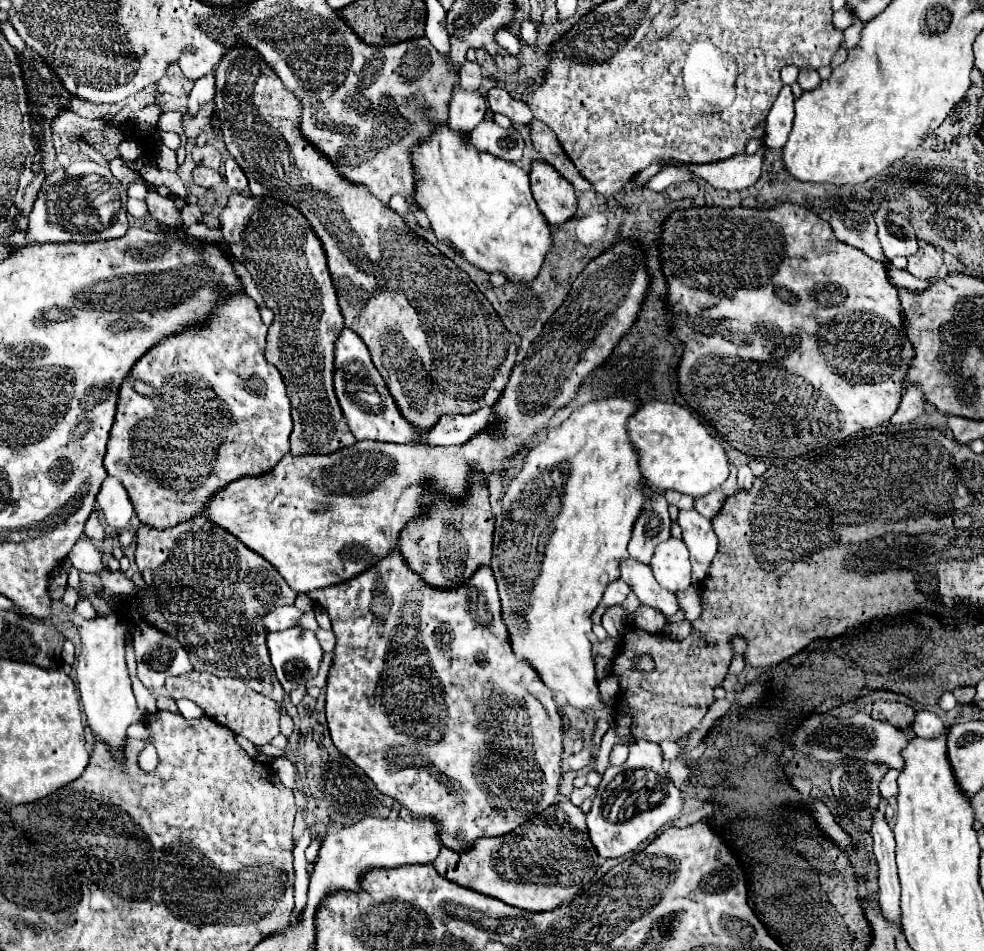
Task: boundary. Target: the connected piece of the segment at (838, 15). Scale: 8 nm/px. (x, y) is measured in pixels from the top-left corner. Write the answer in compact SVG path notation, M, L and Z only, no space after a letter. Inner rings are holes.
M842 7L842 9L836 11L834 17L832 17L832 25L834 25L836 29L840 29L840 31L844 31L850 23L852 23L852 15L848 15L848 7Z

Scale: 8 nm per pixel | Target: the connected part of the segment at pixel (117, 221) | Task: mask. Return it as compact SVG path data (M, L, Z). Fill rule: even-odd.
M74 161L64 169L56 169L44 179L40 195L34 201L28 243L94 243L124 237L128 231L126 199L124 185L104 165L94 161ZM78 201L100 201L96 207L84 211L84 227L80 227Z

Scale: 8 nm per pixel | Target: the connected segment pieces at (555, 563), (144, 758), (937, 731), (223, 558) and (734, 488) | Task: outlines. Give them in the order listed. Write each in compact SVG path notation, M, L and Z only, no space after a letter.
M634 395L586 403L528 451L522 471L512 477L504 491L490 563L500 593L502 621L508 627L514 655L526 661L552 693L562 695L570 705L590 713L594 719L606 721L612 721L612 717L608 719L608 707L600 701L594 675L590 615L608 583L620 577L620 559L628 557L626 545L632 535L632 523L640 515L644 501L648 501L642 493L636 451L632 451L626 435L626 421L636 411L636 405L638 399Z
M148 741L148 743L146 743L145 749L140 753L138 757L140 767L146 772L154 770L158 764L157 753L154 751L155 749L152 746L152 743Z
M918 711L918 713L916 713L916 723L912 725L912 729L914 729L914 733L916 733L918 737L936 739L936 737L942 737L942 735L944 735L946 725L942 723L942 719L940 719L936 713Z
M200 517L188 519L168 529L140 525L136 539L136 563L142 569L142 577L148 589L152 589L152 593L156 595L160 613L176 629L176 639L186 649L194 671L212 673L216 677L242 679L250 689L282 705L286 693L280 687L276 673L272 671L268 649L264 647L266 627L262 623L262 617L264 613L268 613L270 605L294 605L298 593L292 591L288 583L284 583L280 573L266 559L258 557L254 551L248 551L248 547L244 547L244 543L240 543L236 537L226 535Z
M730 463L730 475L728 475L728 483L724 483L724 487L720 487L722 491L724 491L724 495L726 497L730 497L730 495L736 495L738 491L740 491L740 487L738 487L738 483L736 483L736 467Z

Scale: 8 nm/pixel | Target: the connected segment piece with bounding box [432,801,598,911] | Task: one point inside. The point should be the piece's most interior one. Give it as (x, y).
(543, 863)

